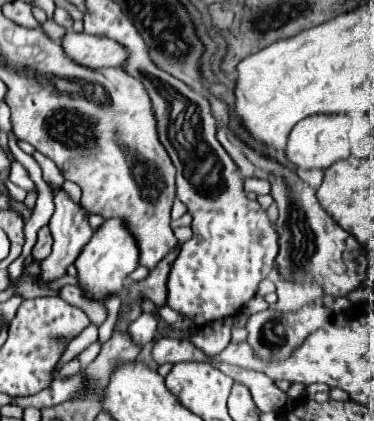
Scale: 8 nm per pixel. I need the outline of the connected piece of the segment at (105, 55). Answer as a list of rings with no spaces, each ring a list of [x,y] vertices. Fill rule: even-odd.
[[[69,31],[63,37],[63,49],[79,65],[99,69],[99,67],[119,67],[125,65],[127,53],[123,45],[109,37],[93,37],[87,33]]]

